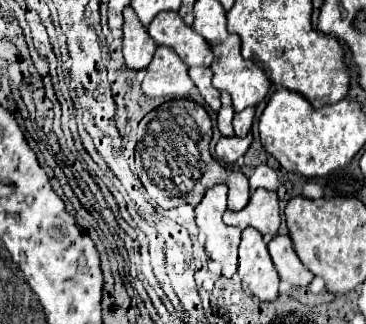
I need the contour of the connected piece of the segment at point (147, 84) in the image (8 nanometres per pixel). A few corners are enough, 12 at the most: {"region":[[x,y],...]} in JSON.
{"region":[[158,46],[146,68],[142,92],[176,100],[194,90],[188,66]]}

